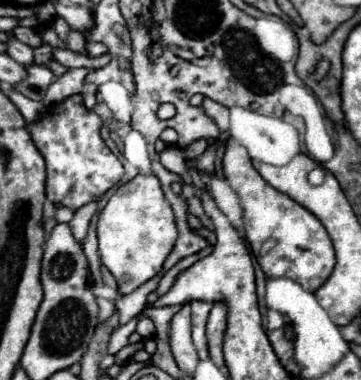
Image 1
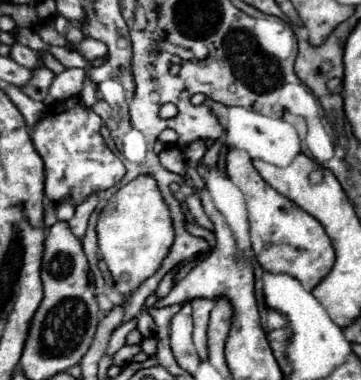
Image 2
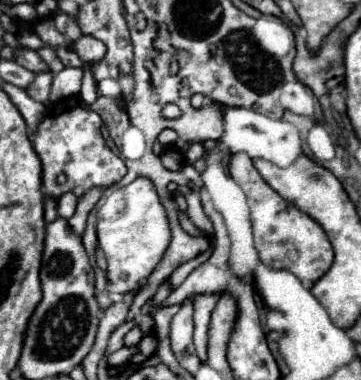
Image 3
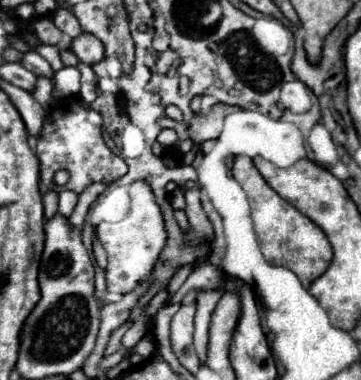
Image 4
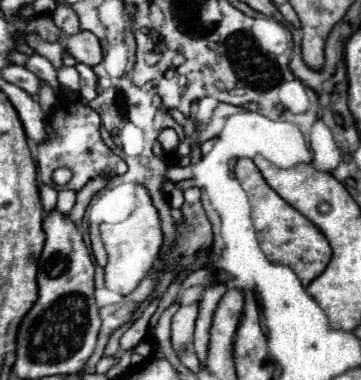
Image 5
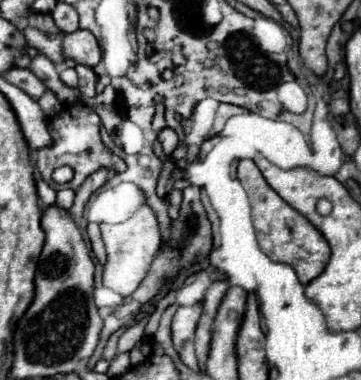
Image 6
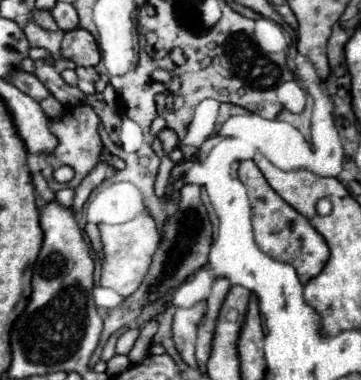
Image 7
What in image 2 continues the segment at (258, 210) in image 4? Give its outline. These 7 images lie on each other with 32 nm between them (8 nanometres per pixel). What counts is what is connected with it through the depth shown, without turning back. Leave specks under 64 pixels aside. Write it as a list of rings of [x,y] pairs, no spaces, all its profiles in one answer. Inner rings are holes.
[[[244,150],[228,152],[226,172],[230,180],[244,192],[248,204],[250,234],[254,242],[252,246],[258,254],[256,258],[260,266],[268,268],[268,272],[288,272],[290,276],[296,276],[304,288],[312,290],[332,270],[334,264],[334,248],[322,224],[306,212],[294,208],[288,198],[280,196],[272,186],[268,186]]]

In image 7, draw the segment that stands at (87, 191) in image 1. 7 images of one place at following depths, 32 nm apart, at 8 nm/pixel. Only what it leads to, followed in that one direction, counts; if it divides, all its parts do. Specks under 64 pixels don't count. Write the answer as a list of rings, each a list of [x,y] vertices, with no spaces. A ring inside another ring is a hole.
[[[80,104],[80,106],[76,106],[76,108],[70,108],[60,120],[54,120],[54,122],[50,124],[52,134],[58,138],[58,146],[56,146],[56,150],[54,150],[52,154],[40,154],[38,158],[40,158],[40,170],[42,170],[42,174],[44,174],[46,182],[48,182],[48,188],[50,188],[52,192],[58,192],[58,190],[62,190],[62,188],[76,188],[76,184],[80,184],[80,180],[88,174],[88,168],[92,168],[92,164],[96,164],[96,160],[100,160],[100,158],[108,160],[108,164],[114,166],[116,170],[122,170],[122,168],[124,168],[124,162],[122,162],[120,158],[116,158],[116,156],[104,156],[102,140],[100,140],[100,136],[98,136],[98,124],[100,124],[100,118],[98,118],[96,112],[94,112],[90,106],[86,106],[86,104]],[[60,166],[72,166],[72,168],[74,168],[74,178],[72,178],[72,182],[60,184],[60,182],[54,180],[52,172],[54,172],[56,168],[60,168]]]

